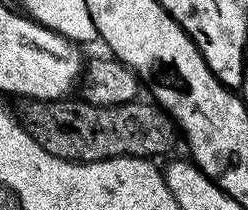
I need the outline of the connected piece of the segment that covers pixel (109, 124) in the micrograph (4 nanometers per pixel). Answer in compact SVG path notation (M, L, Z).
M80 98L25 100L19 119L33 141L60 160L90 164L120 156L158 158L164 152L171 151L176 140L178 143L179 129L155 102L141 103L99 106L86 104Z

